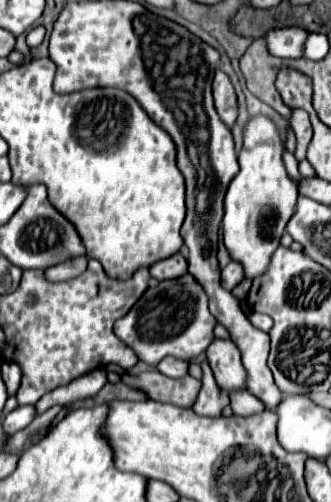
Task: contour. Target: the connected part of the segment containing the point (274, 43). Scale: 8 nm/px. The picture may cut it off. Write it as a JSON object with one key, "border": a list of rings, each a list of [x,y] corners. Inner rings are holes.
{"border":[[[299,27],[273,29],[267,33],[269,53],[283,59],[303,59],[305,41],[307,41],[307,31]]]}

